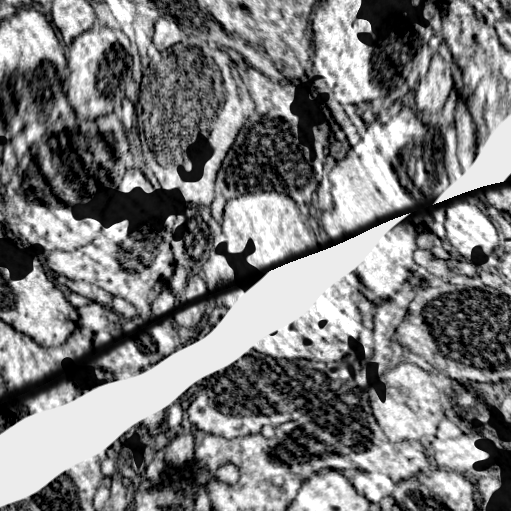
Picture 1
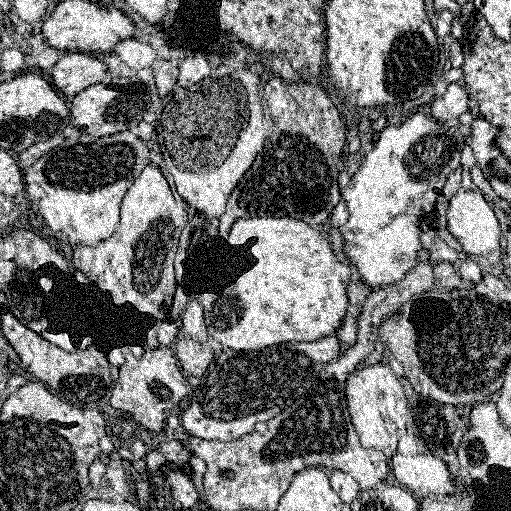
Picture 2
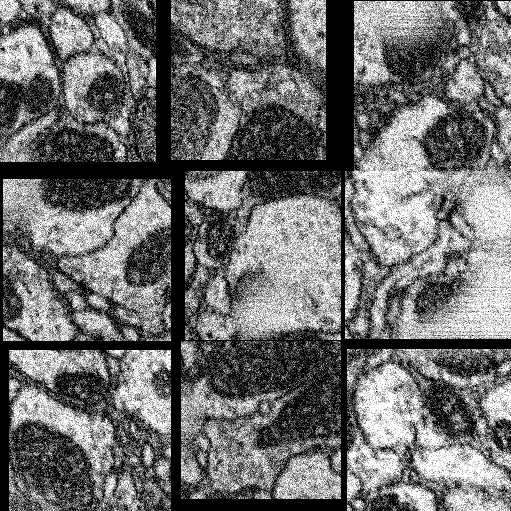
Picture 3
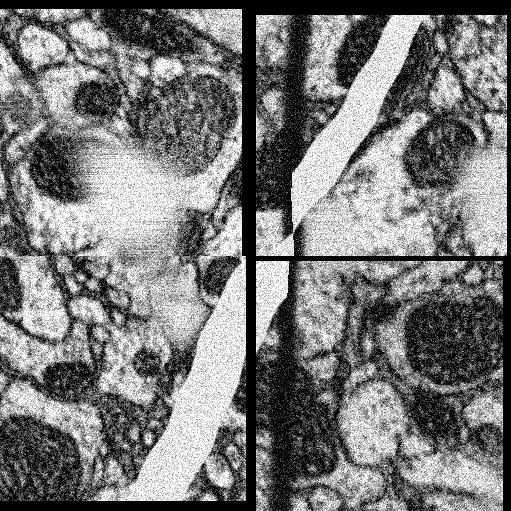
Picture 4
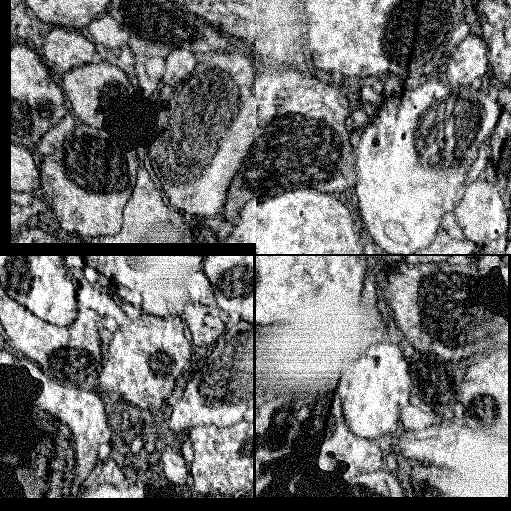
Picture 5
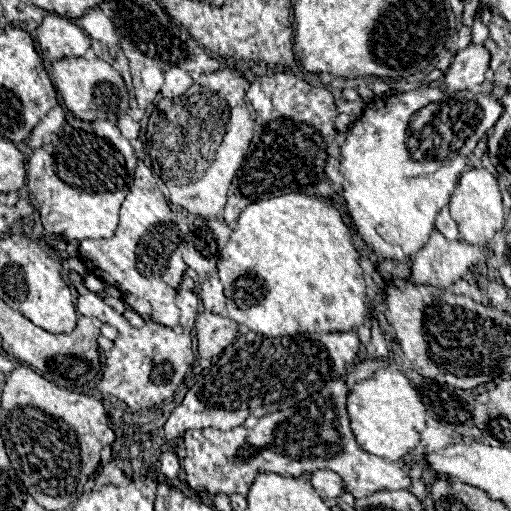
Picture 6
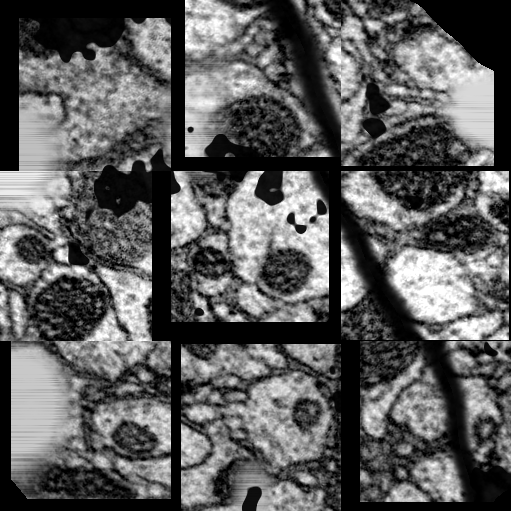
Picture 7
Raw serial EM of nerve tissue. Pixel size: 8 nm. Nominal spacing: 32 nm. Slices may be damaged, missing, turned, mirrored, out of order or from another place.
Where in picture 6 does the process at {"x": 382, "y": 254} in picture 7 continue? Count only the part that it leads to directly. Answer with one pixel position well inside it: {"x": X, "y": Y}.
{"x": 378, "y": 348}

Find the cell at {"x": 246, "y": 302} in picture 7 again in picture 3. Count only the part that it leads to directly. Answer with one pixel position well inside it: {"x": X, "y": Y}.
{"x": 217, "y": 295}

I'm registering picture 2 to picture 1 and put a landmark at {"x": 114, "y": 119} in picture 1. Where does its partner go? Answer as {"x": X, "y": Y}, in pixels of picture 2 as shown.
{"x": 131, "y": 136}

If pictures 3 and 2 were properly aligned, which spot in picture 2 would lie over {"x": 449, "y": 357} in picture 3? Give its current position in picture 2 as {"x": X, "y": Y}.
{"x": 440, "y": 370}

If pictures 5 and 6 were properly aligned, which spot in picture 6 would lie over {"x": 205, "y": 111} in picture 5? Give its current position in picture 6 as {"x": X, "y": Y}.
{"x": 202, "y": 124}

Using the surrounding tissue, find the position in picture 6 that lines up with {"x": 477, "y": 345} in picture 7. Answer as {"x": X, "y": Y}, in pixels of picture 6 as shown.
{"x": 350, "y": 483}

